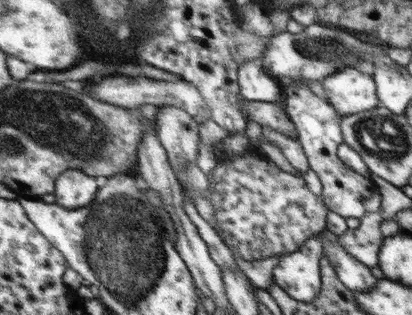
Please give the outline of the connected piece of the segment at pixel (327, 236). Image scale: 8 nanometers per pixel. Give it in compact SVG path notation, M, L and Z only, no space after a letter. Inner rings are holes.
M329 230L319 231L317 237L321 239L324 246L324 253L331 261L333 268L339 274L339 279L354 293L372 289L379 280L373 277L367 265L363 266L360 260L347 252L339 242L337 236Z

